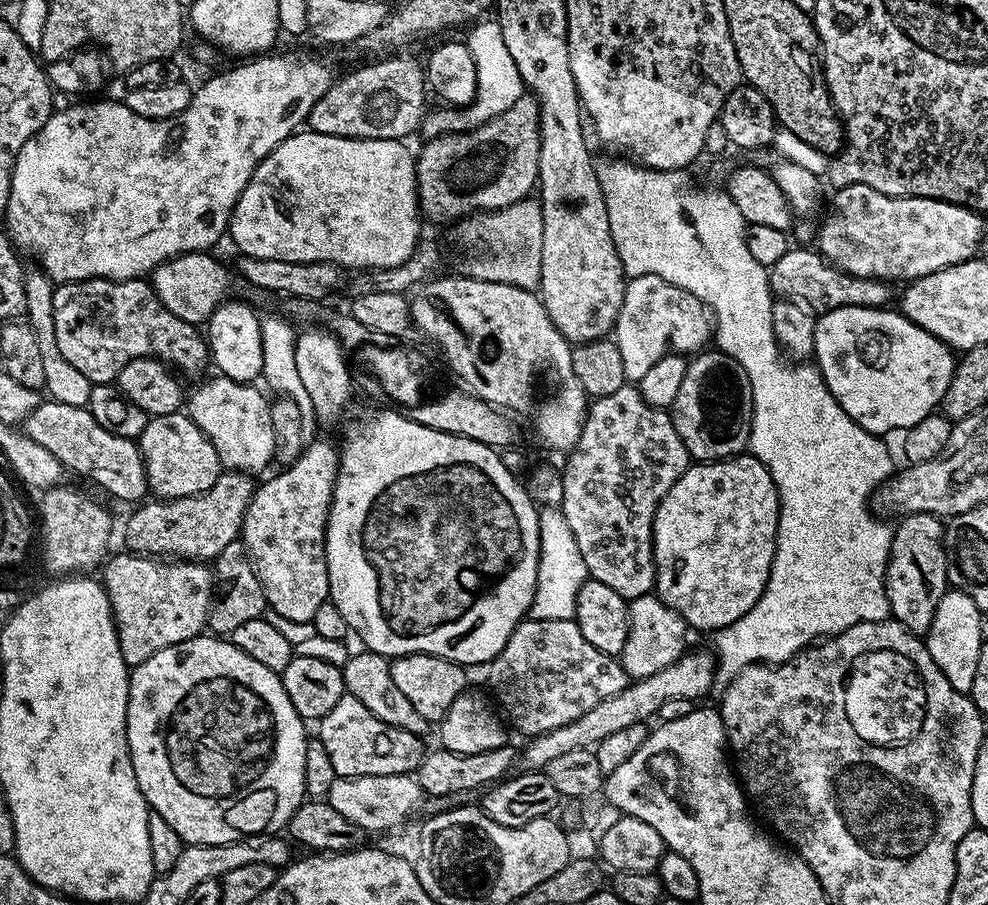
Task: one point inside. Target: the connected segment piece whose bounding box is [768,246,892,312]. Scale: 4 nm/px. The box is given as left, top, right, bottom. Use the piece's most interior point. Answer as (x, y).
(800, 274)

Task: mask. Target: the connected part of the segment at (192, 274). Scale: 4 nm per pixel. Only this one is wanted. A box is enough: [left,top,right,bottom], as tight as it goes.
[150,251,233,326]

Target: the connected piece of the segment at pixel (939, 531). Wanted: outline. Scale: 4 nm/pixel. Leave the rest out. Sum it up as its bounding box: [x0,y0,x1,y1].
[884,512,949,637]

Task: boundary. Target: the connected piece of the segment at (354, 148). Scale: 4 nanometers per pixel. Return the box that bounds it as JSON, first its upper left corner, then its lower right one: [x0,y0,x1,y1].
[230,130,421,270]

